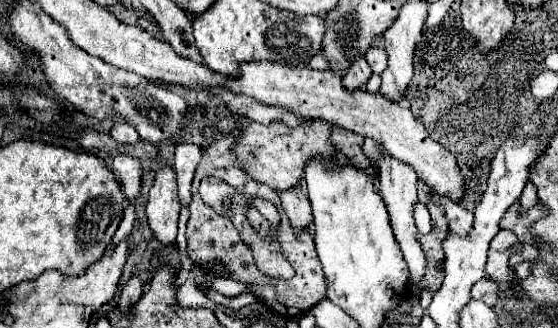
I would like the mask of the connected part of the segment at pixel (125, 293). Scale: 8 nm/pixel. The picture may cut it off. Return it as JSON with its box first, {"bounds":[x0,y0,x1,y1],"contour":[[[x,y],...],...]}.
{"bounds":[119,276,143,312],"contour":[[[133,276],[127,284],[125,284],[125,288],[121,290],[121,296],[119,296],[119,308],[123,310],[123,312],[127,312],[131,306],[135,306],[137,304],[137,300],[141,298],[141,294],[143,294],[143,282],[141,282],[141,278],[139,276]]]}

